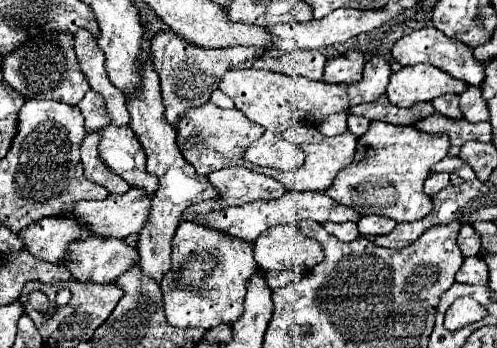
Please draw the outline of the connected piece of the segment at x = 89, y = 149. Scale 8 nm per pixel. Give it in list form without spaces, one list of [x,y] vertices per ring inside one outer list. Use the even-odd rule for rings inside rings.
[[[88,133],[82,141],[84,175],[92,183],[106,187],[110,193],[116,193],[116,195],[126,193],[130,189],[130,185],[124,183],[124,179],[120,179],[112,171],[108,171],[108,167],[102,163],[102,159],[98,155],[98,145],[100,145],[100,133]]]

